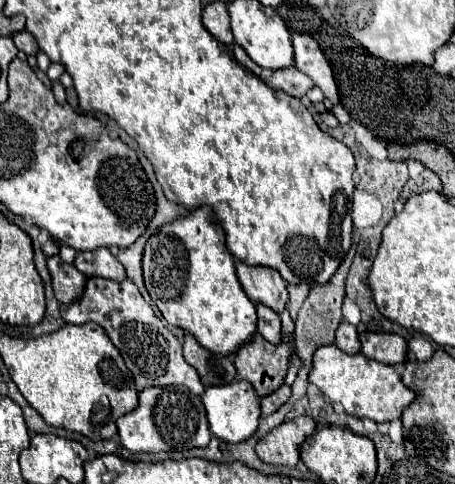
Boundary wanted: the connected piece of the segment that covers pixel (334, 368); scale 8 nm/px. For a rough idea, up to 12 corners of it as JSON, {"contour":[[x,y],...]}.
{"contour":[[334,344],[310,382],[348,414],[390,422],[416,396],[394,366]]}

